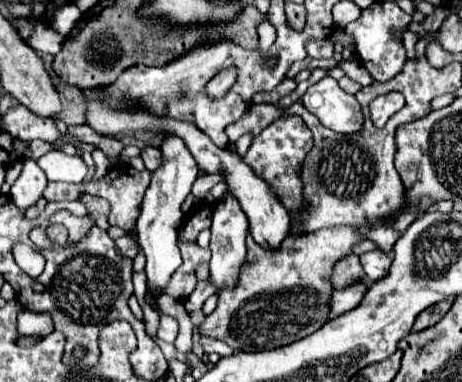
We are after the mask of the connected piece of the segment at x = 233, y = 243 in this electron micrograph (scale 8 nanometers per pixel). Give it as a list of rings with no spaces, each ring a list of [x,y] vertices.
[[[226,193],[214,207],[214,219],[212,219],[212,239],[210,239],[210,251],[212,251],[212,259],[210,259],[210,277],[204,281],[198,281],[196,291],[182,301],[186,311],[198,311],[204,301],[212,295],[212,293],[220,293],[222,289],[234,289],[234,285],[238,285],[238,277],[240,277],[240,269],[246,263],[246,235],[248,235],[248,225],[246,225],[246,215],[242,213],[238,201]]]

